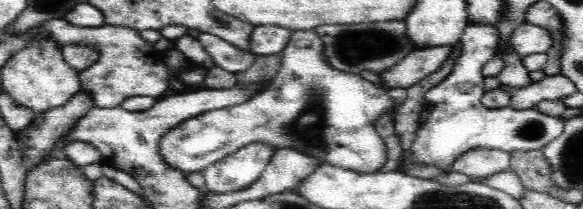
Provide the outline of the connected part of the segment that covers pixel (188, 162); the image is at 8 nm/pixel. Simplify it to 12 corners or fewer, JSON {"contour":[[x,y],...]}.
{"contour":[[292,30],[269,89],[158,141],[201,173],[251,142],[365,174],[395,101]]}

